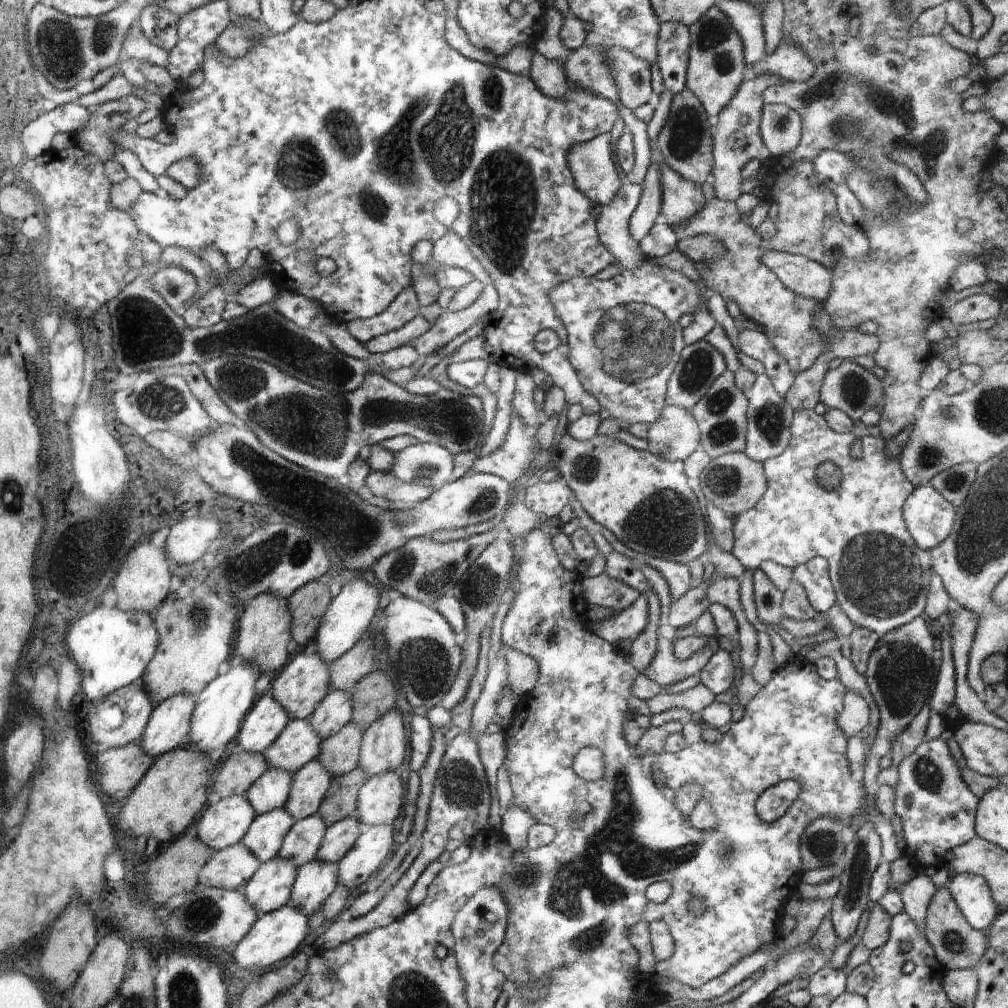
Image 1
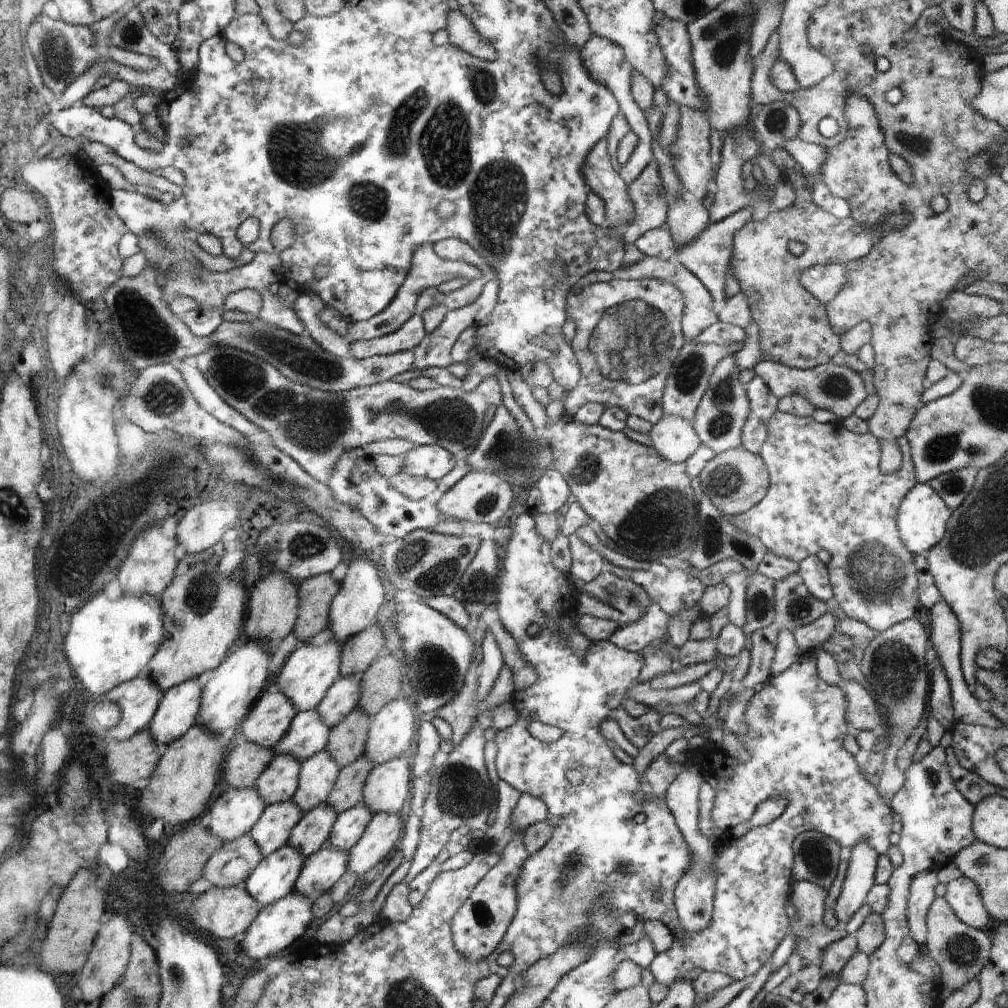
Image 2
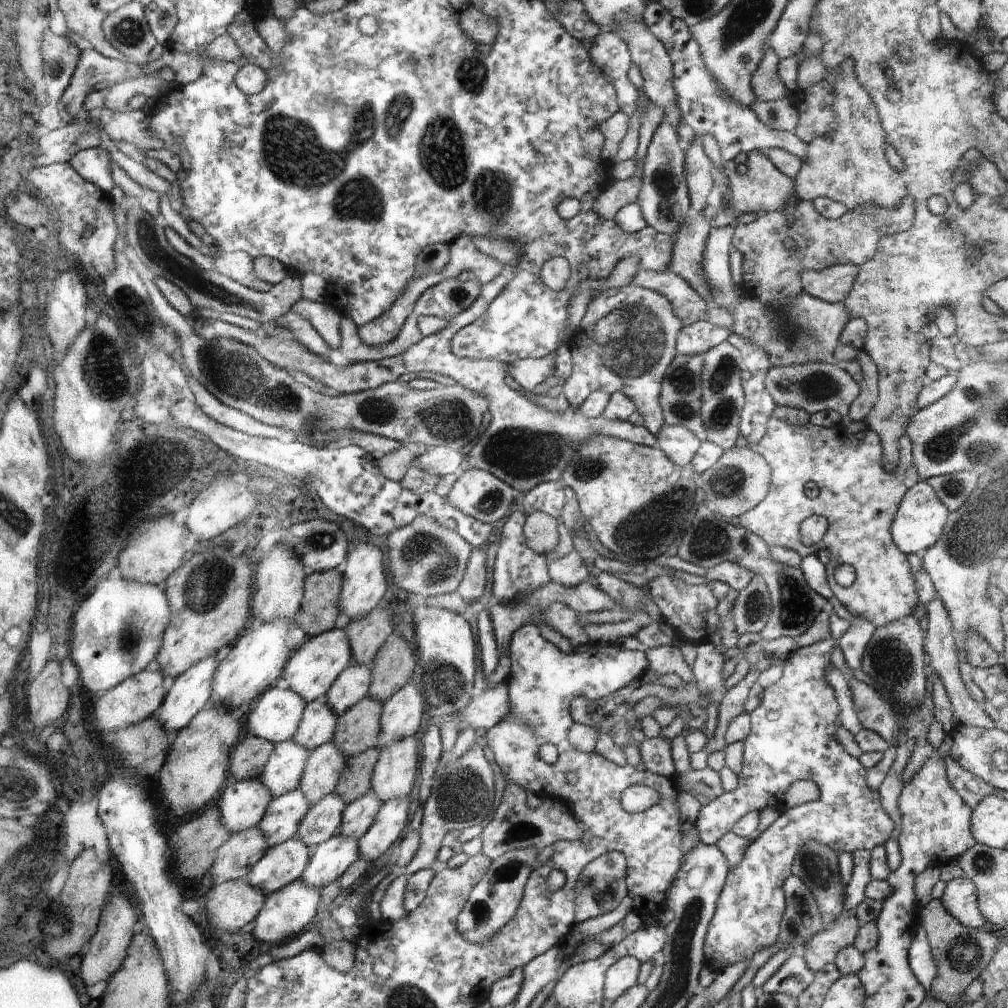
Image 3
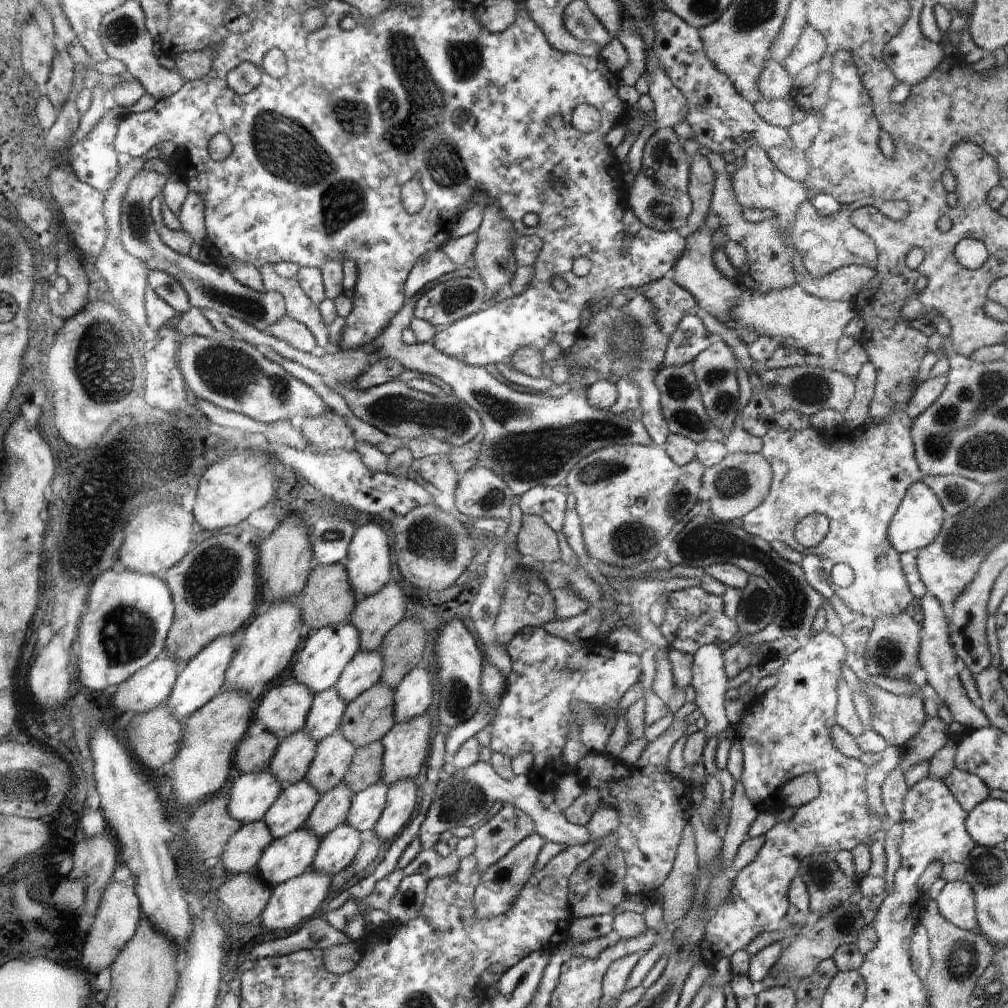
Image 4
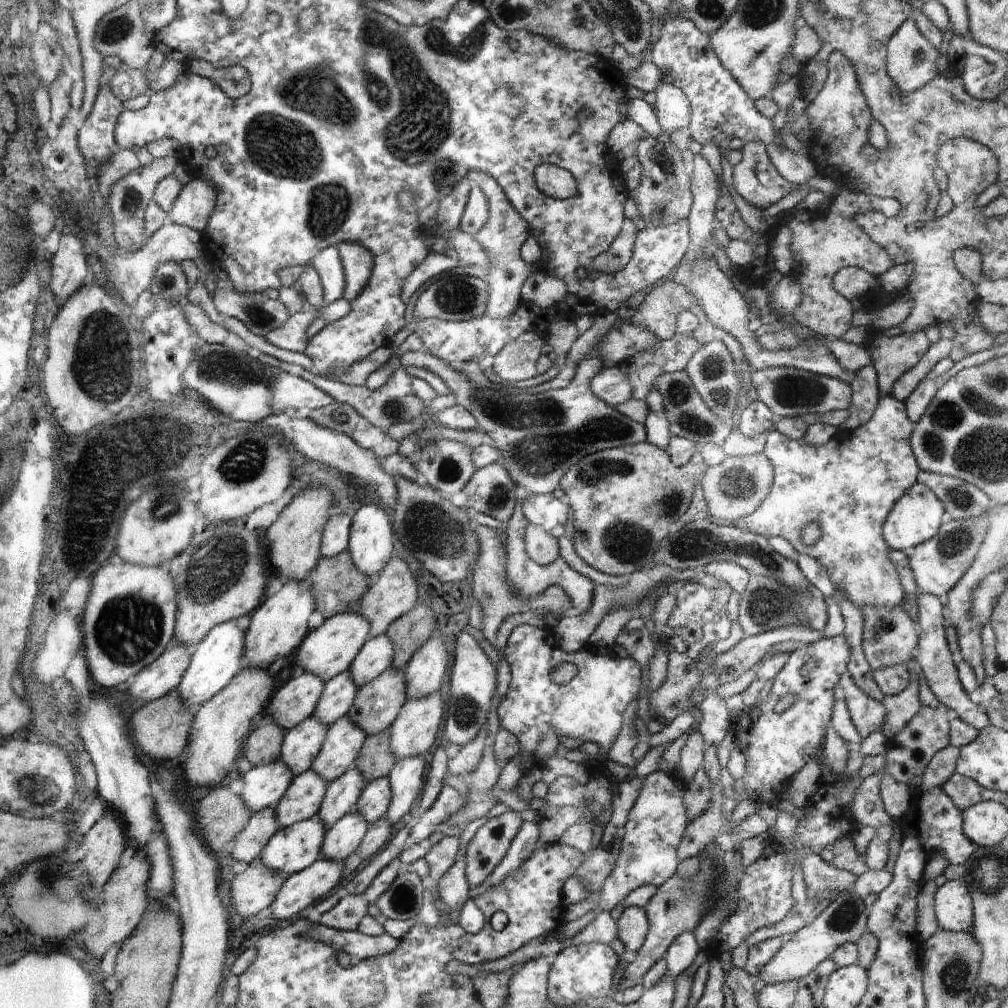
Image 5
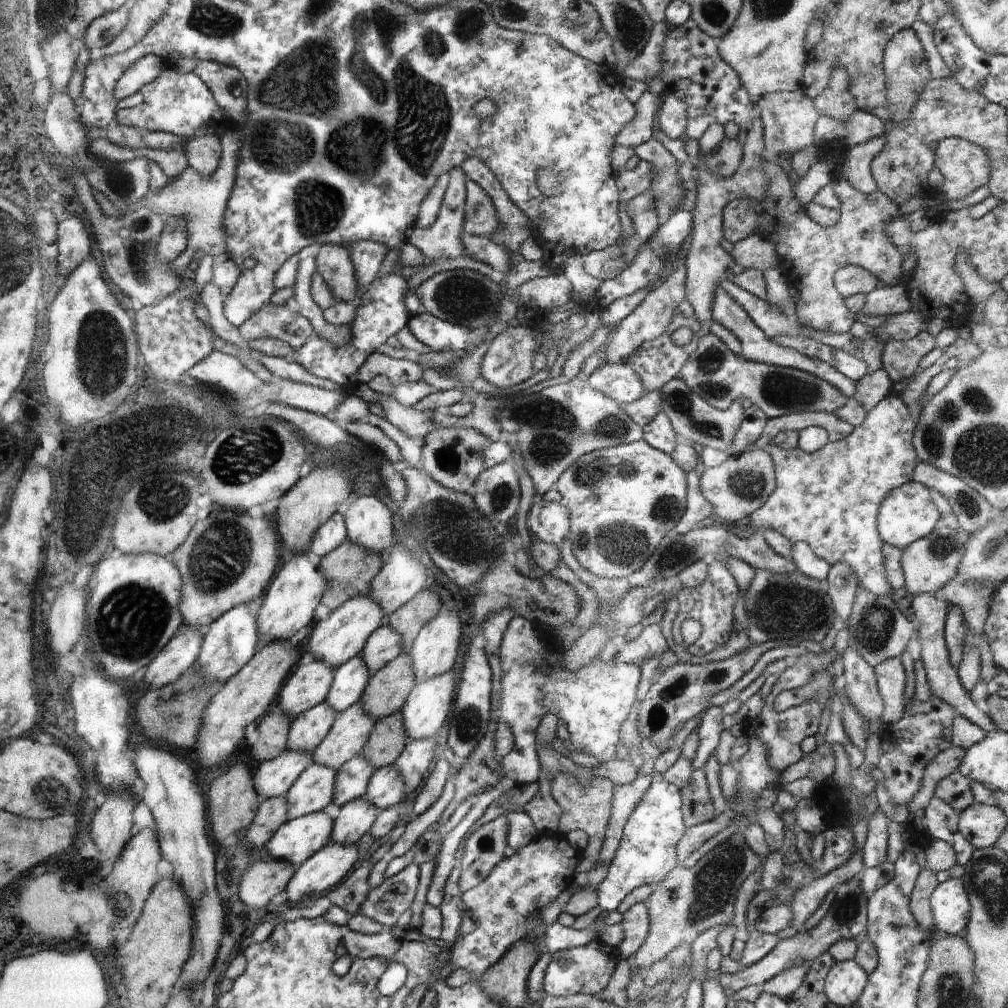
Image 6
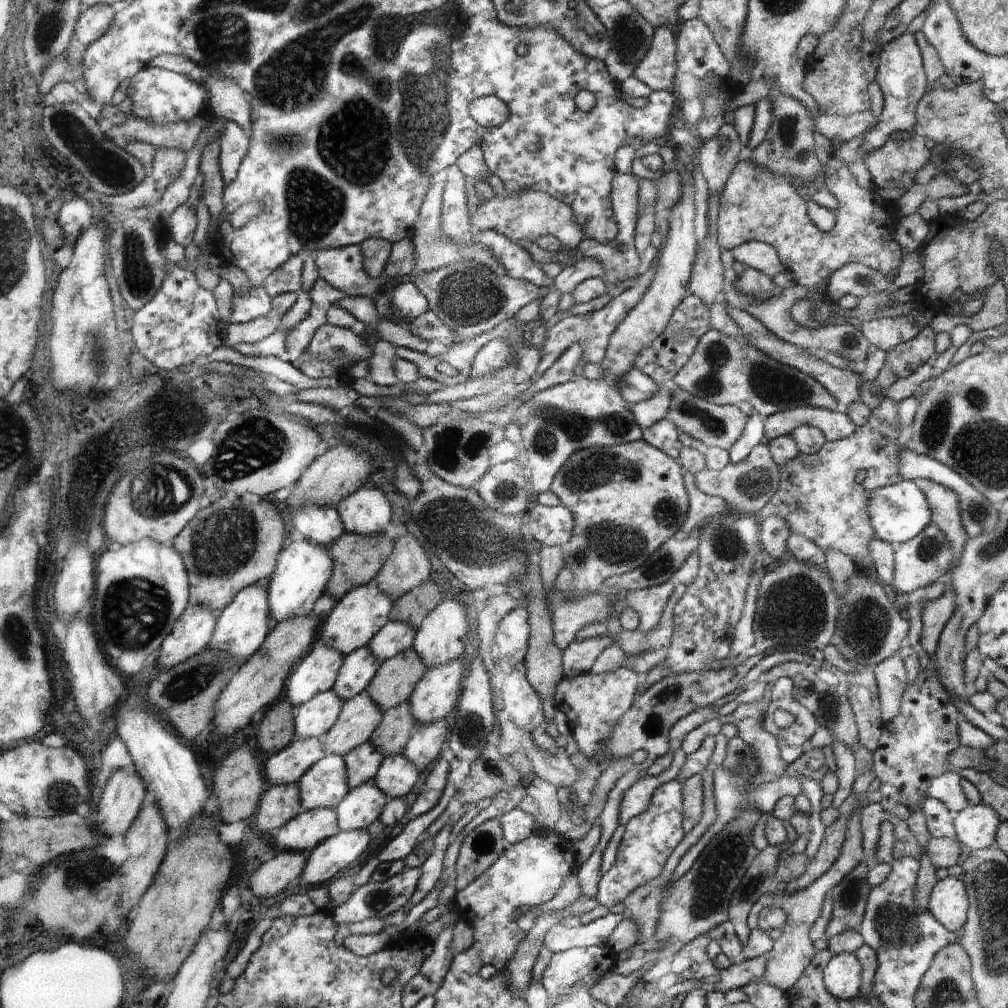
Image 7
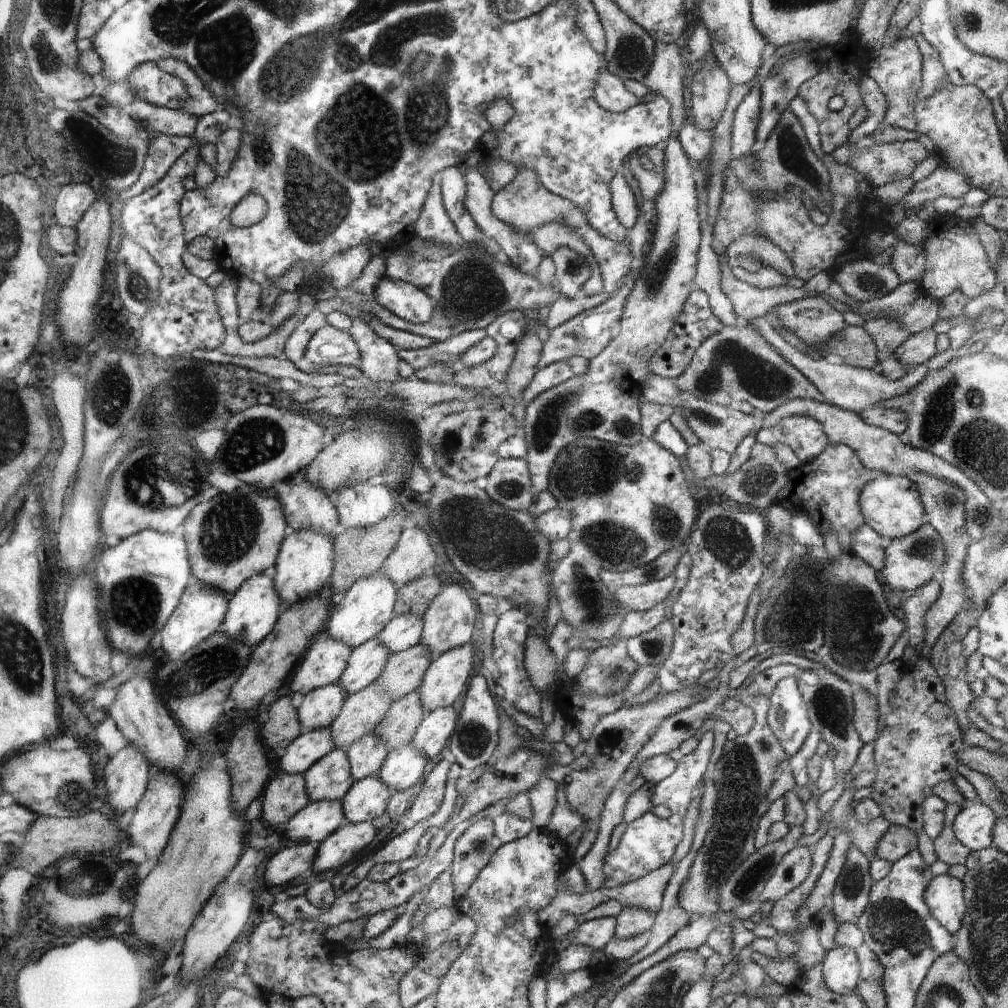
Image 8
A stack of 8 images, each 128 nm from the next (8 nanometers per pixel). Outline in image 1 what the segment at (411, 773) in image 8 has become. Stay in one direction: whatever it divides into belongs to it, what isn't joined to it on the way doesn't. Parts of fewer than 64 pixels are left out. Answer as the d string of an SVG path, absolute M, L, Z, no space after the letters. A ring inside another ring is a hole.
M355 813L329 826L315 859L340 864L356 844L361 834L361 825Z

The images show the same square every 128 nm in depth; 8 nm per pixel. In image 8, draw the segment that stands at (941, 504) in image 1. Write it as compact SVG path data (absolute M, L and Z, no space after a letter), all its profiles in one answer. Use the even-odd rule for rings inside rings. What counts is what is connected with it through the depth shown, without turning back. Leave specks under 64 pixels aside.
M885 474L876 480L866 482L865 488L861 490L860 508L865 524L877 531L879 535L891 540L908 537L923 525L924 503L921 501L917 483L913 483L909 476Z

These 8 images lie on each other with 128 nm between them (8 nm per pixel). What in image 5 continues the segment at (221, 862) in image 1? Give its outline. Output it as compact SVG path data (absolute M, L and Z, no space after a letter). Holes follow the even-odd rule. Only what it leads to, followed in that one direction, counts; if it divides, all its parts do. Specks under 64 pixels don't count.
M273 808L262 810L249 818L249 824L230 848L231 857L237 863L237 868L259 860L266 843L279 829Z

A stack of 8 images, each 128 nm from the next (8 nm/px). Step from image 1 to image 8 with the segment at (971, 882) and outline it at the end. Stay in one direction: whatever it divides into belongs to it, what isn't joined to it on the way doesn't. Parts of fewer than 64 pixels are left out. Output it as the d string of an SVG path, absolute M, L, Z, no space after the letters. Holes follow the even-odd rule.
M949 874L933 877L925 890L925 901L933 917L953 936L960 930L966 914L962 890L962 881Z

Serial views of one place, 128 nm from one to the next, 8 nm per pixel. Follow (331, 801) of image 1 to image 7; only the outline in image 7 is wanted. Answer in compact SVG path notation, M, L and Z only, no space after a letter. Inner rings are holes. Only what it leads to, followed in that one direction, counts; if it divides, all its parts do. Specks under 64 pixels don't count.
M410 701L401 702L383 713L381 724L374 730L369 742L384 756L402 755L415 727Z

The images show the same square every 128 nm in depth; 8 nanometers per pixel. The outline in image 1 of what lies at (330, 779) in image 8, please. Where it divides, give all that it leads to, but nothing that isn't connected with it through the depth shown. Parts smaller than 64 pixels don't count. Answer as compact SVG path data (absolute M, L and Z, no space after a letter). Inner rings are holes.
M285 808L257 815L242 838L242 844L248 847L258 862L268 862L280 854L285 837L295 822Z

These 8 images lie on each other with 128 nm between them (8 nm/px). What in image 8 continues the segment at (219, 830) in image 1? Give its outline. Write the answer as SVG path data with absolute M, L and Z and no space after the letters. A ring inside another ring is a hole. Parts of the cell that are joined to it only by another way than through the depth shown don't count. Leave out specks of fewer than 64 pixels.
M330 727L303 730L301 736L286 748L280 760L280 768L286 774L304 774L334 749Z

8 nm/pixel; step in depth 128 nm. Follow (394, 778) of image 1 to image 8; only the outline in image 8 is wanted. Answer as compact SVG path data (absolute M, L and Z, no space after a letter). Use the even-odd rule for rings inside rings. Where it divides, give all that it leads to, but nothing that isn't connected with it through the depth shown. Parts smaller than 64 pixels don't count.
M468 642L432 660L432 664L426 669L422 684L416 690L420 694L425 714L448 708L456 702L472 674L472 658L474 646L472 642Z

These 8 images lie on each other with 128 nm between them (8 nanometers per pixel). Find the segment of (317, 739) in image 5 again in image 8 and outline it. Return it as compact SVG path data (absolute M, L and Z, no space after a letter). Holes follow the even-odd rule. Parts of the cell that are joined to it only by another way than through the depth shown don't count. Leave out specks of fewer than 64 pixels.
M339 682L305 694L298 708L298 716L301 718L304 730L329 727L341 713L347 697L348 691L344 690Z

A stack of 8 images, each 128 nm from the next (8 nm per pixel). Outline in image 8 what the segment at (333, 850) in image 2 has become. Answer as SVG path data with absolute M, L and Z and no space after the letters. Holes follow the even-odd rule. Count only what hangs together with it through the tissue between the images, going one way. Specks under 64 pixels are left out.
M377 776L357 780L342 801L345 822L358 823L382 816L390 800L390 790Z

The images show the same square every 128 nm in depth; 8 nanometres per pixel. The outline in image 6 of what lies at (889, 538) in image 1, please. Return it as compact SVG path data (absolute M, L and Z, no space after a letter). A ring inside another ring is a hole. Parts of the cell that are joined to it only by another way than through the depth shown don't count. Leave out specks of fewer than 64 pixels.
M892 392L888 393L870 412L865 415L864 422L854 427L849 436L838 441L828 441L820 450L810 453L799 446L784 450L770 442L766 452L772 457L775 466L776 488L768 496L768 500L750 514L751 526L754 531L774 530L782 534L791 543L807 542L822 560L830 566L836 562L846 562L854 574L858 576L858 586L868 590L874 596L891 594L889 575L886 574L885 556L882 546L885 544L877 530L878 509L888 492L912 481L914 469L917 466L917 451L913 447L913 433L917 423L910 414L905 401Z

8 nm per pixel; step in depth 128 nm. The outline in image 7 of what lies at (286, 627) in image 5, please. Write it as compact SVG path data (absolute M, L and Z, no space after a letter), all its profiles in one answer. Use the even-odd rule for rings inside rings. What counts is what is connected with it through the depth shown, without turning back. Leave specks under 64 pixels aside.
M305 540L290 541L278 557L277 572L267 585L270 605L270 618L273 624L288 618L306 618L312 616L314 602L328 588L328 580L333 576L332 561L327 548L314 546Z

